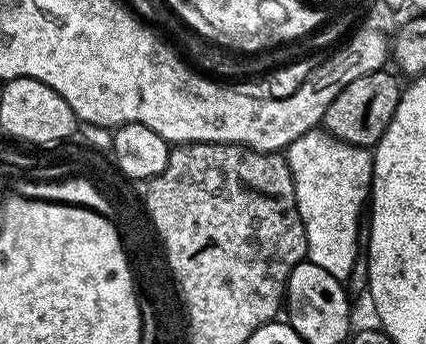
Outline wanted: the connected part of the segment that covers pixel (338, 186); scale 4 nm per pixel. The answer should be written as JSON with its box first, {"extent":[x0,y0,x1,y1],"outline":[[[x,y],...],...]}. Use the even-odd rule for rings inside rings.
{"extent":[284,129,374,281],"outline":[[[315,129],[304,133],[292,141],[284,152],[286,164],[290,167],[296,205],[306,234],[306,259],[320,265],[332,277],[346,281],[360,263],[360,235],[358,239],[358,221],[364,215],[364,206],[370,194],[370,182],[374,180],[374,156],[367,148],[348,144],[331,135],[325,129]]]}

